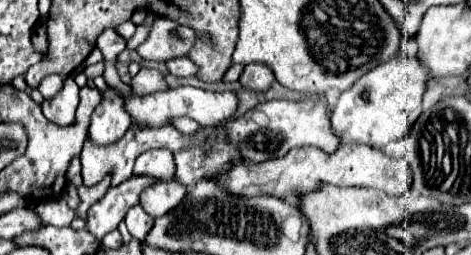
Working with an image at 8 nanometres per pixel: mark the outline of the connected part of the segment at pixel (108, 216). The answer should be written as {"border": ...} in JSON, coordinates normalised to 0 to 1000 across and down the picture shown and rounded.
{"border":[[[280,686],[251,733],[234,733],[229,757],[187,820],[187,906],[204,937],[217,937],[234,898],[246,898],[268,827],[297,796],[297,757],[323,718],[331,718],[331,694]]]}

